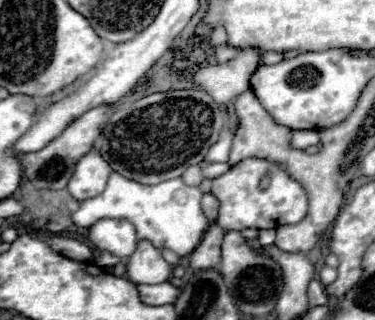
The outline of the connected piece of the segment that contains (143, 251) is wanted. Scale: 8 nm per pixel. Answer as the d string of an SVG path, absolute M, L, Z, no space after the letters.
M138 241L134 255L128 259L126 275L134 285L164 283L172 275L172 265L168 265L158 247L150 241Z

